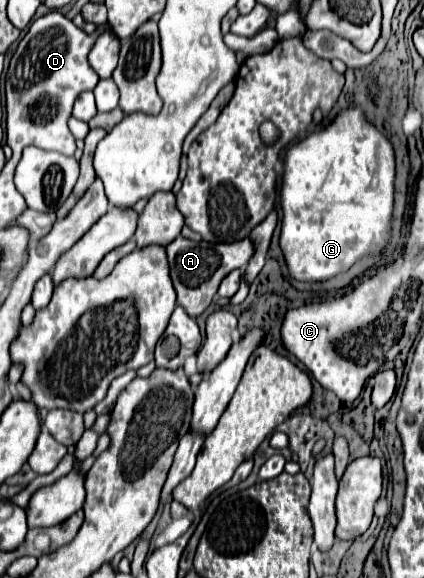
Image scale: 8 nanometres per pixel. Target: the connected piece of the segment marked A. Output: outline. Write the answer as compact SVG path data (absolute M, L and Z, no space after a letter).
M176 237L172 243L166 245L166 253L168 253L170 277L178 295L178 305L184 307L192 319L196 319L200 313L204 313L210 307L220 281L230 271L248 265L254 247L250 239L224 245L224 243L206 243L206 241L190 241L184 237Z

